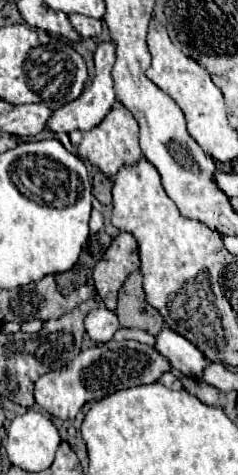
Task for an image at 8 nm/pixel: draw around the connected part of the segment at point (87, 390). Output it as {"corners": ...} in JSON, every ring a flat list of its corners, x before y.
{"corners":[[109,341,109,343,97,343,93,347,83,349,67,367,61,371,51,371,43,375,35,383,35,401,41,409,51,413,53,417,59,417,63,421,71,421,79,409,87,401,103,399,115,391,145,385,145,383,157,383,163,373,171,371,171,363,155,351,155,347,139,343,139,341]]}

